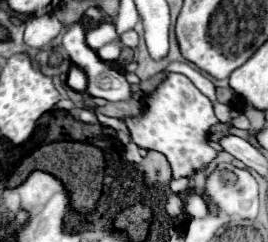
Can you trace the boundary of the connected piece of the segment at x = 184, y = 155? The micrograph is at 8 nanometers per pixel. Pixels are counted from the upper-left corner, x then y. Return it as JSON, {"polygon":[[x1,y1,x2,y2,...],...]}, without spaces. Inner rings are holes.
{"polygon":[[168,74,158,88,148,94,142,102,142,114,134,118,124,118,130,138,138,148,156,150,166,156,172,178,188,178,194,186,196,174,204,174,208,164,218,156,218,152,208,144,208,136,214,124,218,124,212,102,182,74]]}

